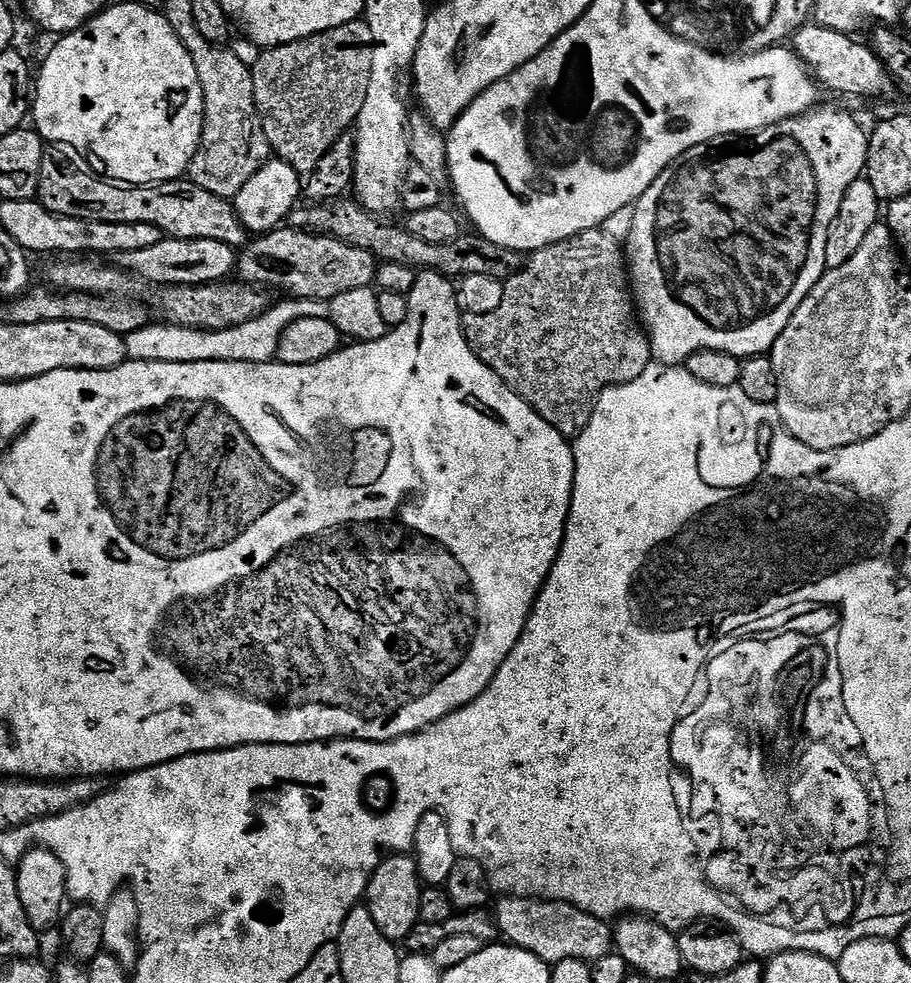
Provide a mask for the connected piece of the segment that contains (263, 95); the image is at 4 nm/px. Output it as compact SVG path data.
M361 18L351 20L334 30L326 30L322 34L314 34L305 40L295 40L289 44L279 44L277 48L269 48L261 55L259 62L252 67L252 77L254 78L254 98L260 111L260 121L264 124L268 144L272 147L273 153L279 159L285 160L295 172L301 174L310 174L326 158L326 154L338 142L340 136L345 135L355 125L356 119L360 116L362 102L366 102L366 94L370 90L370 74L372 73L372 31L368 25L367 19Z

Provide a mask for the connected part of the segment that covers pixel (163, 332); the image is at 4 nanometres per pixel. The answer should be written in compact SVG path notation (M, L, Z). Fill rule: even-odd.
M295 298L281 299L281 304L276 303L263 312L258 318L250 322L242 322L242 326L234 326L217 332L207 332L201 328L187 328L167 322L150 322L142 330L134 330L129 336L124 337L124 345L128 351L129 360L145 360L146 362L250 362L251 364L267 364L277 359L279 342L285 328L302 318L328 319L330 306L326 300L297 300Z

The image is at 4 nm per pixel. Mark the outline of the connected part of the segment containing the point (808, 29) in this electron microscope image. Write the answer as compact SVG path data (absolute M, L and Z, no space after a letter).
M809 22L790 37L790 47L797 58L825 89L841 92L844 96L884 96L894 88L894 80L884 61L876 55L875 48L864 44L855 35Z

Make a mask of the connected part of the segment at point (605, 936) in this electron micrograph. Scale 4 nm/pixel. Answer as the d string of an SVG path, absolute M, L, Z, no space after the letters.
M504 896L501 901L494 909L494 917L503 939L511 947L526 950L549 966L555 966L566 958L595 962L613 951L613 929L607 928L601 917L583 912L575 904L561 904L558 900L534 900L527 896Z

